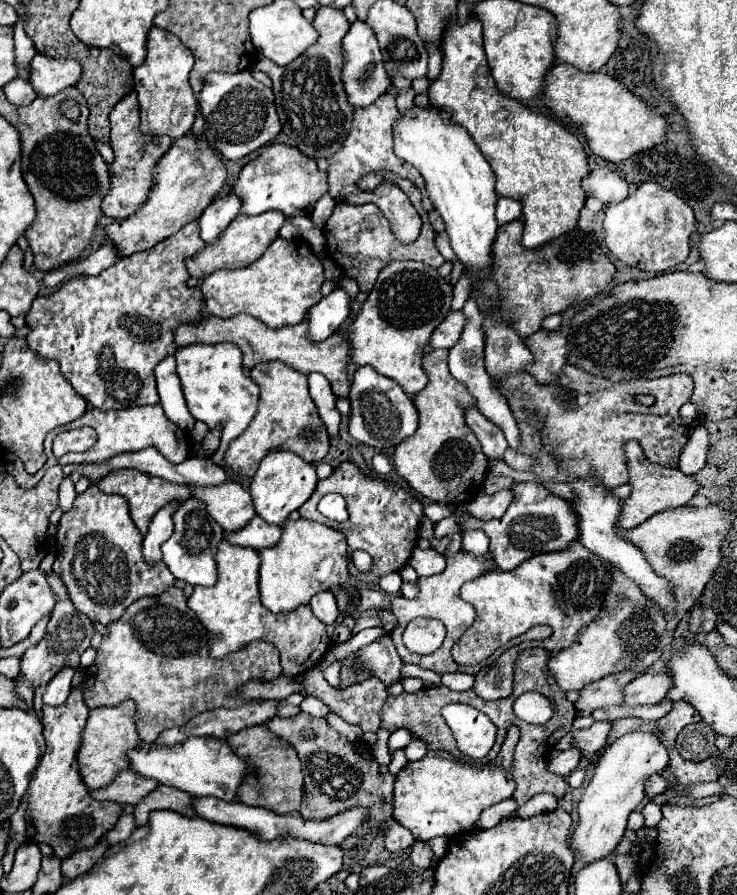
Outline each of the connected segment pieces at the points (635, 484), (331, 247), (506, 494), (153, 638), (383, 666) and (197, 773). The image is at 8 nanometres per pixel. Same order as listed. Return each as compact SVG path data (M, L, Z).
M628 441L624 445L624 455L626 455L626 465L628 465L628 475L630 475L630 495L622 501L622 511L620 511L620 519L618 519L618 527L620 529L634 529L640 523L644 523L648 517L666 511L666 509L676 509L686 505L698 485L694 481L694 477L684 475L680 469L670 469L670 467L660 467L660 465L650 465L648 459L644 459L642 449L636 441Z
M390 173L388 179L392 179L392 183L396 183L410 197L412 205L416 207L416 211L420 213L420 217L424 221L420 237L414 243L410 243L410 245L398 243L392 237L388 219L382 215L382 211L378 211L376 205L348 205L348 203L338 203L334 207L334 213L326 221L326 227L324 227L328 257L332 261L336 261L346 275L354 277L358 281L358 285L360 285L360 291L364 291L364 293L372 291L372 287L374 287L380 271L388 263L392 263L392 261L420 261L420 263L426 263L426 265L432 265L432 267L440 267L444 263L444 257L434 247L436 233L434 233L434 229L428 223L428 213L420 205L420 191L408 179L396 177L394 173Z
M502 489L502 491L496 491L492 495L478 495L472 501L462 503L462 511L466 511L474 519L492 521L492 519L498 519L506 513L510 499L512 499L512 491Z
M178 587L166 589L160 597L142 597L134 601L118 621L108 623L106 627L108 627L108 635L102 639L100 647L96 649L96 661L84 669L84 681L82 681L84 701L92 709L92 707L108 707L132 699L138 709L134 715L136 733L146 743L154 743L162 731L172 727L182 727L184 723L188 723L192 717L196 717L206 709L244 705L246 703L244 699L234 697L234 691L242 687L242 683L250 679L270 681L282 675L278 649L266 641L252 641L240 651L226 655L224 659L212 659L208 655L208 641L204 637L202 623L198 623L196 615L188 609L186 597Z
M388 635L372 641L366 647L360 647L356 651L356 661L360 663L360 667L356 667L356 671L366 671L366 673L382 679L386 685L400 681L402 659L398 659L396 647Z
M190 737L172 747L136 747L126 755L130 769L140 777L156 779L162 785L176 787L194 797L218 797L224 801L234 801L234 791L238 789L238 779L242 779L242 759L226 747L224 739L218 737Z

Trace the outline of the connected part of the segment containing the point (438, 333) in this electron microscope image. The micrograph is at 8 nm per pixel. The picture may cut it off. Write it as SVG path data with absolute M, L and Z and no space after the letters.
M458 311L458 313L448 313L448 315L444 317L444 321L442 321L442 323L434 329L434 333L430 335L428 345L430 345L432 349L440 349L440 347L450 349L450 347L454 347L454 343L458 341L458 335L460 335L460 331L462 331L462 323L464 323L462 311Z

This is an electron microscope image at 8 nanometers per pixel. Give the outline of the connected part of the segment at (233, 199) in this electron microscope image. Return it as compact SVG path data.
M228 193L224 197L218 197L214 199L202 213L202 217L198 219L200 221L200 237L206 241L206 243L212 243L216 241L224 229L234 221L234 217L240 213L240 197Z

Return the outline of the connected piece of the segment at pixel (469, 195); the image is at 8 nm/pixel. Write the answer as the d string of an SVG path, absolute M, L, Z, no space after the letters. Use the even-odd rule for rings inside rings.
M414 105L408 115L402 115L394 123L394 153L418 169L430 201L446 223L446 233L450 235L458 261L470 269L472 277L478 281L476 287L480 293L492 297L498 289L496 283L488 279L492 243L498 229L494 219L494 207L498 201L494 191L496 177L468 131L456 125L452 113L446 109Z

